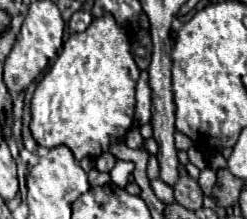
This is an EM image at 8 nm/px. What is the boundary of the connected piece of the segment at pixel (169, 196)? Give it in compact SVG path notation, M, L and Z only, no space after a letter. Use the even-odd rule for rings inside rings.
M154 179L154 181L150 181L152 183L152 189L154 189L154 193L156 193L156 197L162 201L162 203L170 203L170 201L174 201L174 189L172 189L172 185L166 185L162 179Z

